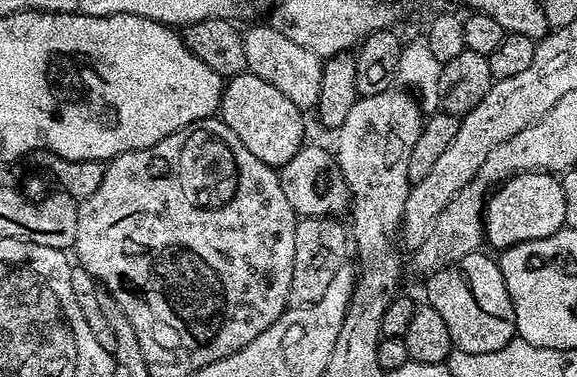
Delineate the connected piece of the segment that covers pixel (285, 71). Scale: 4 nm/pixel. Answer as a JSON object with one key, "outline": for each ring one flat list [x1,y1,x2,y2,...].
{"outline":[[269,24,245,27,242,39,244,60,249,73,260,76,260,80,268,80,272,88,284,92,284,96,288,96,288,100,292,100,292,104,296,104,299,110,306,112,309,106,310,109,317,107,323,59,308,52,308,48,300,48,300,44,288,40,284,32]]}

